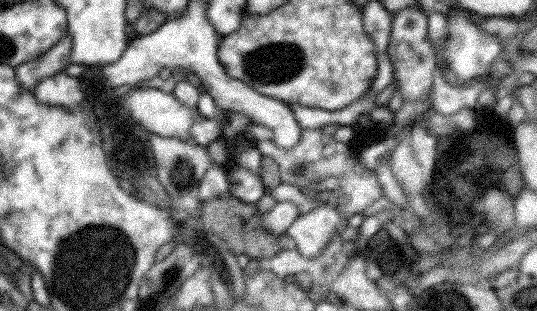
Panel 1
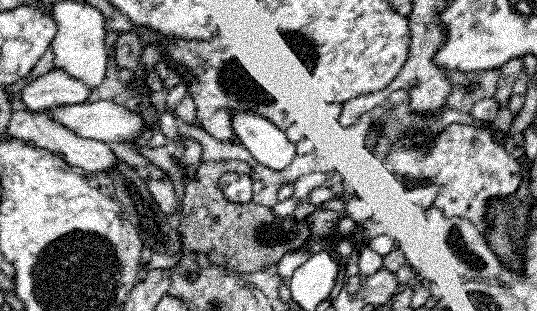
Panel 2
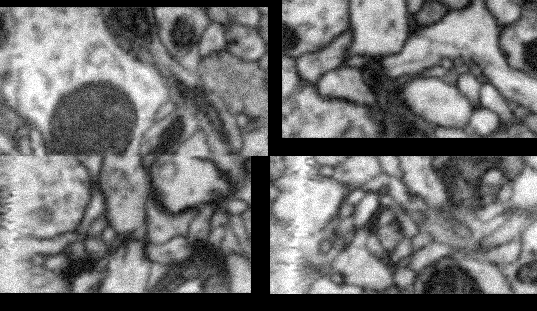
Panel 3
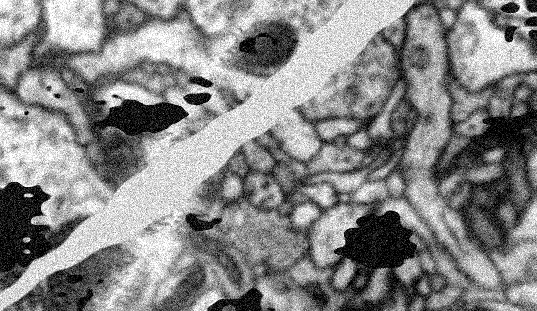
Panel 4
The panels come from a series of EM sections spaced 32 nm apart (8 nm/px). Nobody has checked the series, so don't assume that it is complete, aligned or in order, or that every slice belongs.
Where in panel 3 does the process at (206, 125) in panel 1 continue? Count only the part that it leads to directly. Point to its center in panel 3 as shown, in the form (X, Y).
(485, 121)

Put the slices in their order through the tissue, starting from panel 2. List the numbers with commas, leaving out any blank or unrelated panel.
2, 4, 3, 1

